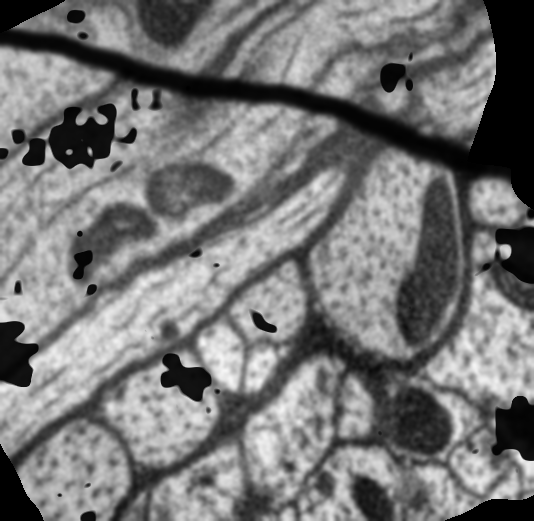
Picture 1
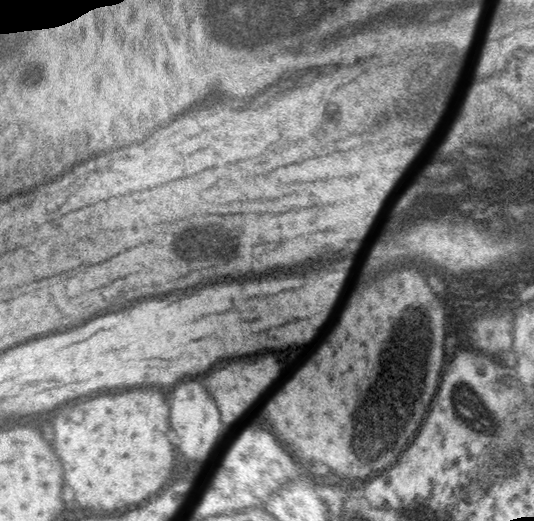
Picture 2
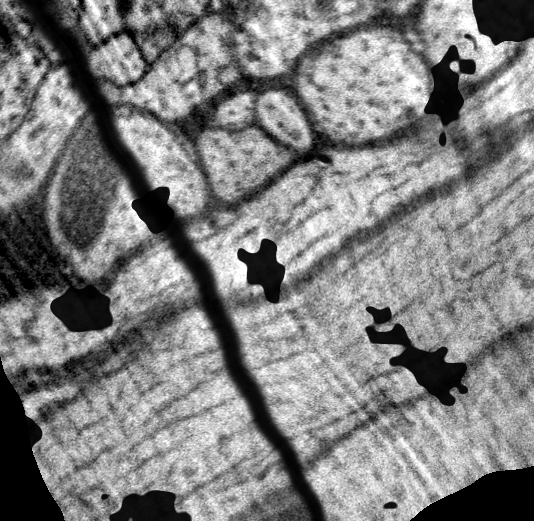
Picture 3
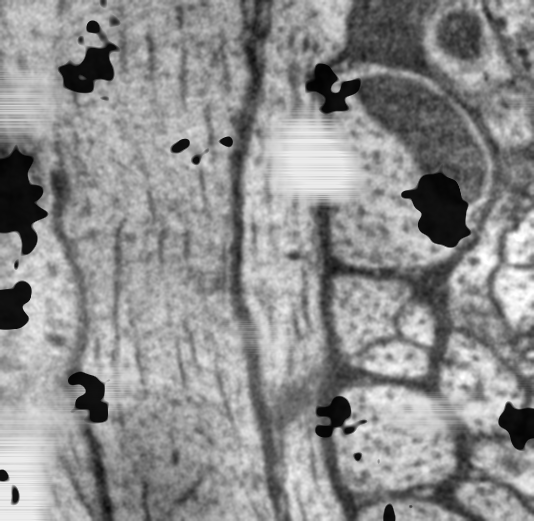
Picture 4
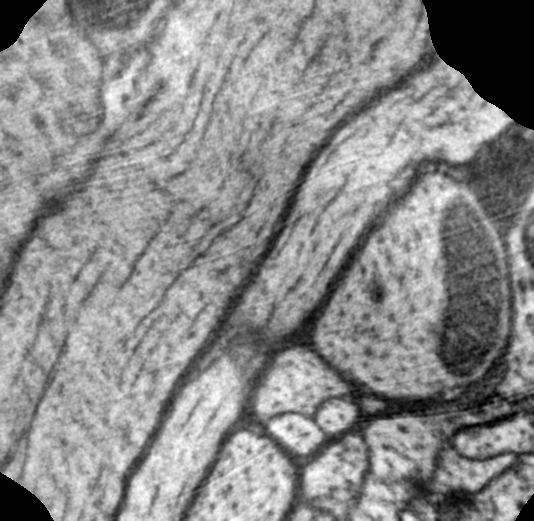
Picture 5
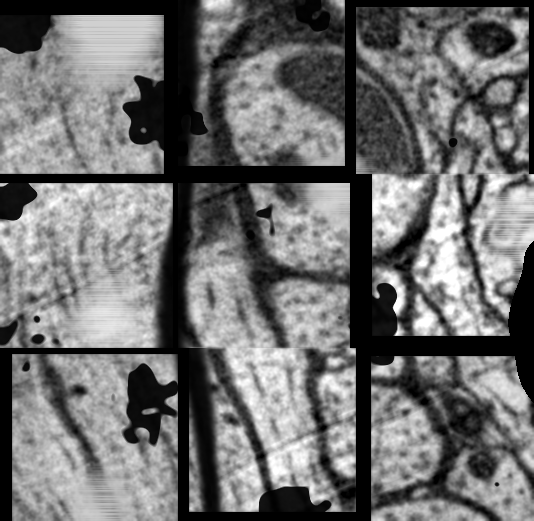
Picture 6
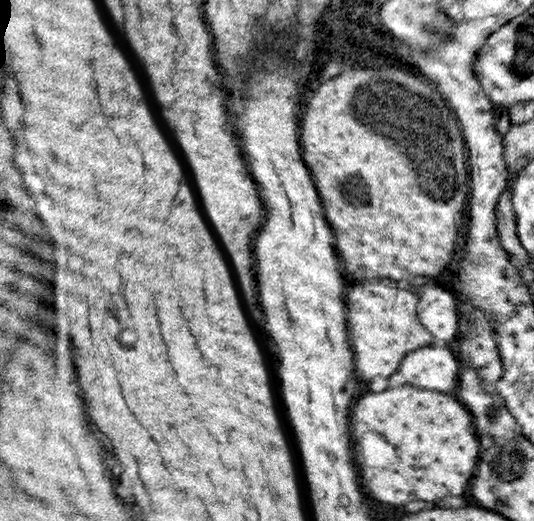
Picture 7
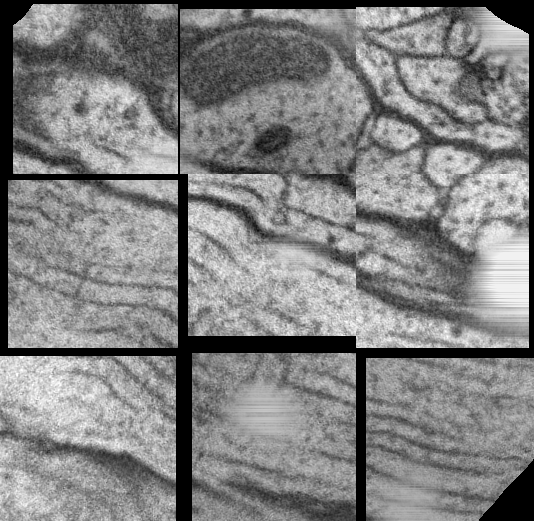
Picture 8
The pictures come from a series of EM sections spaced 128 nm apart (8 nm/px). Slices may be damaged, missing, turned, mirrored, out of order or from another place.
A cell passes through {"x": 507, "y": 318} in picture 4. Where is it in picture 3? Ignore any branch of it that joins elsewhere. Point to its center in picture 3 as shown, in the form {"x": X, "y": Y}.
{"x": 151, "y": 45}

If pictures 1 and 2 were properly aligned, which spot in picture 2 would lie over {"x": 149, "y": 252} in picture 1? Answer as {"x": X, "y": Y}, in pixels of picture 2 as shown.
{"x": 153, "y": 292}

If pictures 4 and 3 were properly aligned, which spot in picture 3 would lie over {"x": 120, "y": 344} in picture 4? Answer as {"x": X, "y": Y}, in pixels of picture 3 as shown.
{"x": 381, "y": 380}

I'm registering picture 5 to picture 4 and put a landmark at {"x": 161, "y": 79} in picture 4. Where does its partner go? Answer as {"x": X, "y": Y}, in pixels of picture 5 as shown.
{"x": 297, "y": 75}

